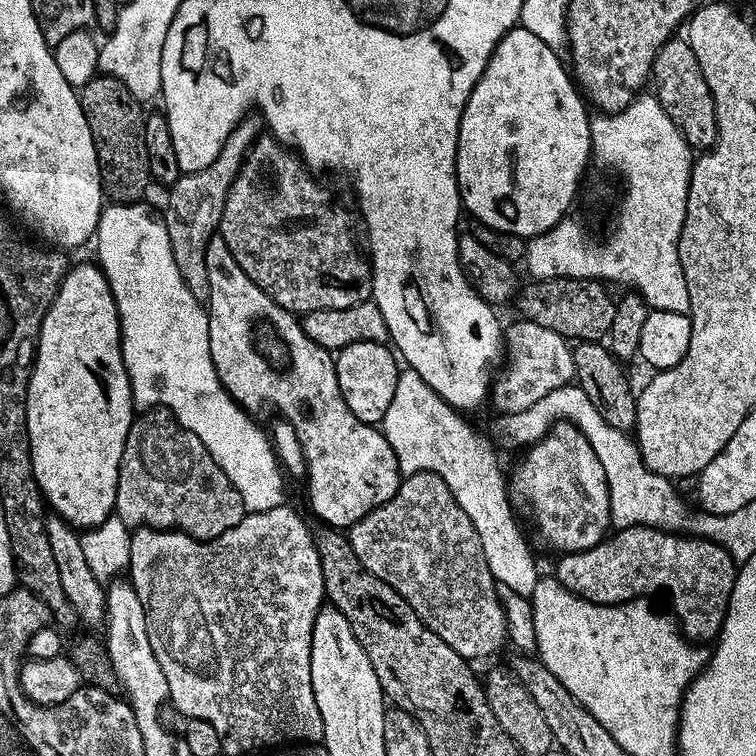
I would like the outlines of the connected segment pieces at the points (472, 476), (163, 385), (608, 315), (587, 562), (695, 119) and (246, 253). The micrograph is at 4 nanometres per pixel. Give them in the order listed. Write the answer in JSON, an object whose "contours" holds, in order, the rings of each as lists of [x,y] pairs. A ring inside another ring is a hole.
{"contours":[[[[404,366],[398,374],[398,386],[394,386],[394,398],[384,415],[382,431],[404,476],[433,472],[446,482],[450,494],[454,494],[454,502],[469,515],[497,583],[530,598],[540,570],[516,524],[506,476],[500,473],[500,464],[496,461],[497,449],[491,443],[488,445],[460,416],[463,415],[457,409],[451,408],[435,390],[422,382],[414,369]]],[[[144,202],[109,203],[100,213],[94,237],[95,259],[104,272],[104,277],[108,279],[120,315],[120,345],[123,364],[132,387],[132,403],[140,410],[152,409],[157,405],[168,407],[172,404],[170,410],[176,421],[190,430],[190,434],[198,434],[202,438],[214,462],[218,462],[218,466],[226,470],[226,478],[230,478],[230,482],[234,482],[234,486],[242,494],[242,502],[248,512],[279,508],[285,503],[284,476],[280,473],[276,452],[272,449],[267,434],[252,421],[255,419],[222,386],[210,356],[210,330],[205,305],[197,300],[190,286],[186,286],[178,270],[178,262],[174,262],[170,234],[163,219],[157,213],[155,216],[146,205]]],[[[582,278],[532,280],[519,289],[519,319],[538,322],[538,326],[546,326],[546,330],[554,330],[572,342],[603,341],[611,330],[617,303],[604,288],[607,287],[599,280]]],[[[634,526],[613,531],[607,538],[599,540],[592,548],[581,552],[566,552],[559,557],[554,575],[558,583],[566,590],[595,604],[627,604],[629,600],[661,596],[670,609],[671,615],[678,621],[678,627],[685,637],[692,642],[715,641],[720,635],[720,627],[730,606],[730,594],[738,565],[730,558],[722,546],[709,540],[702,540],[687,534],[663,532],[661,528]]],[[[673,38],[662,45],[652,63],[650,80],[653,85],[656,83],[656,101],[680,129],[689,149],[711,148],[716,143],[716,111],[710,86],[706,86],[706,78],[698,66],[698,58],[694,58],[694,50],[689,46],[687,39]]],[[[271,134],[263,135],[257,140],[255,137],[254,143],[247,149],[244,162],[240,165],[240,172],[230,186],[226,206],[222,210],[218,234],[226,242],[230,254],[234,254],[234,262],[238,262],[238,266],[242,266],[242,270],[246,270],[246,274],[250,274],[250,278],[254,278],[258,287],[266,290],[266,294],[270,294],[270,298],[274,298],[274,302],[278,302],[278,306],[297,314],[313,312],[314,310],[342,310],[346,306],[365,303],[372,295],[372,270],[365,253],[363,256],[359,246],[356,245],[356,236],[352,233],[352,224],[348,221],[347,214],[328,197],[327,190],[318,181],[312,180],[313,173],[309,171],[304,161],[296,155],[293,149],[284,147]]]]}

